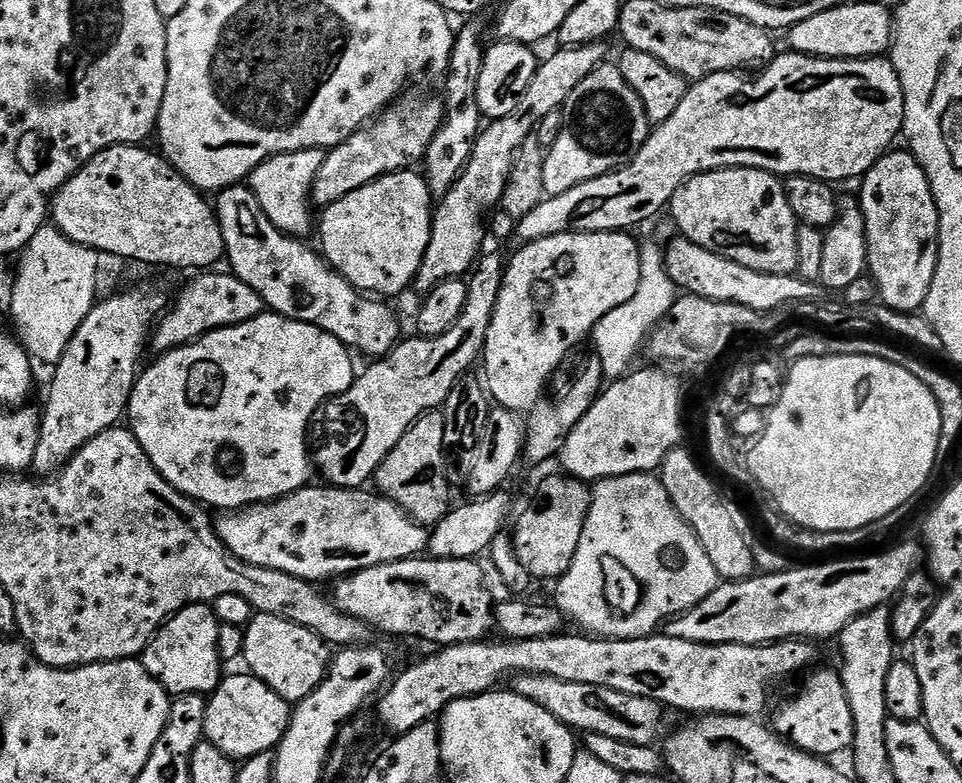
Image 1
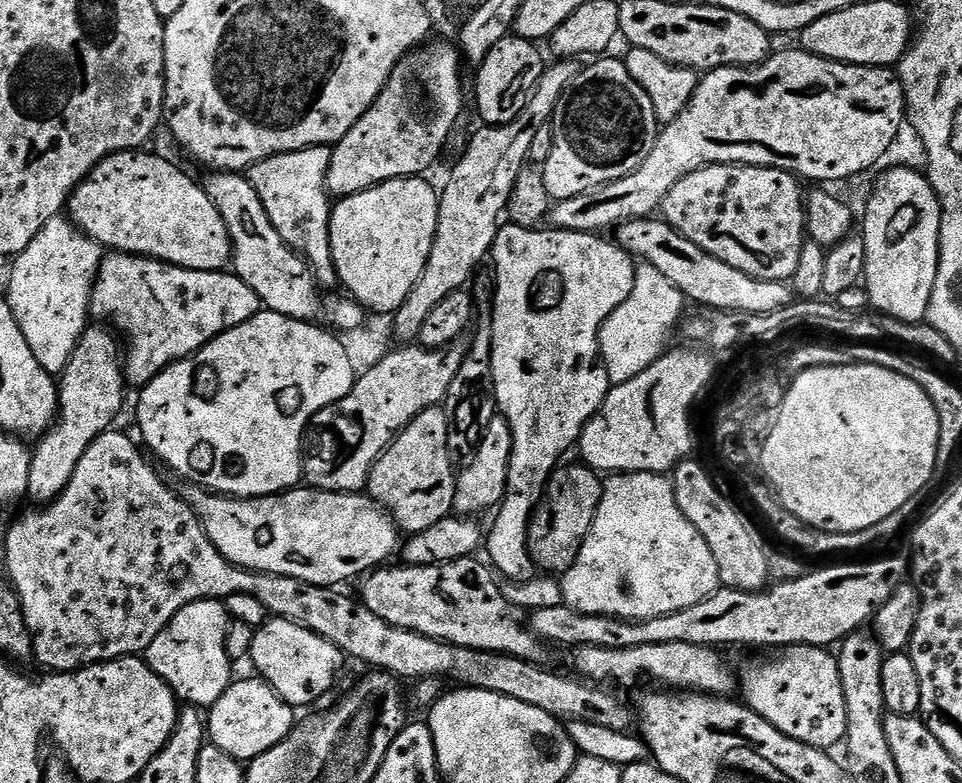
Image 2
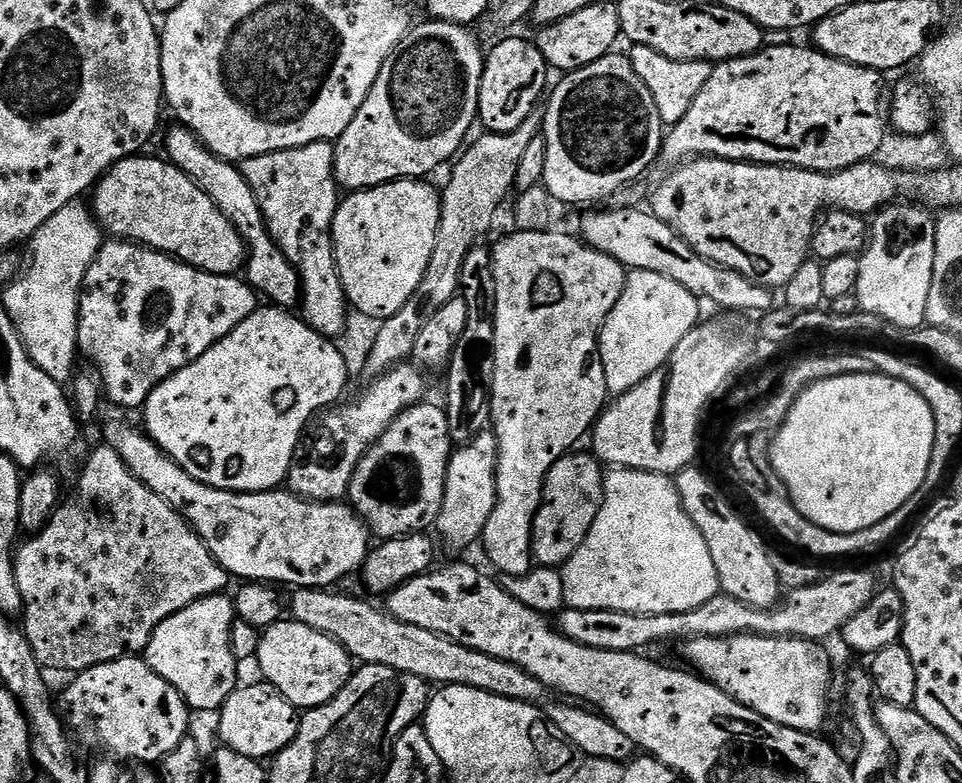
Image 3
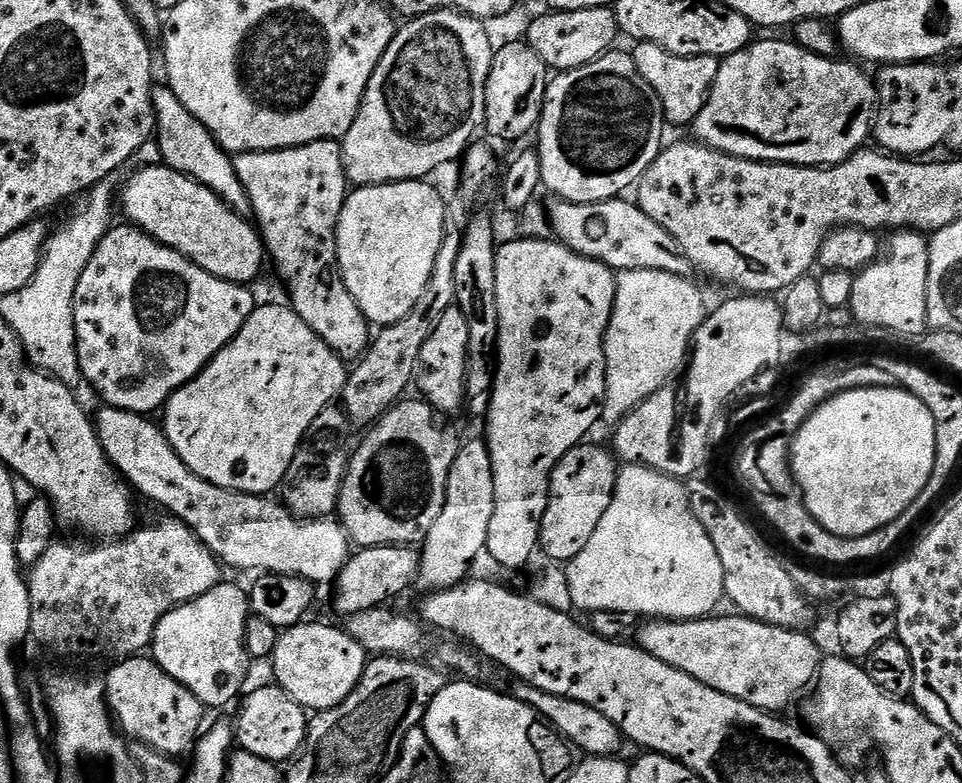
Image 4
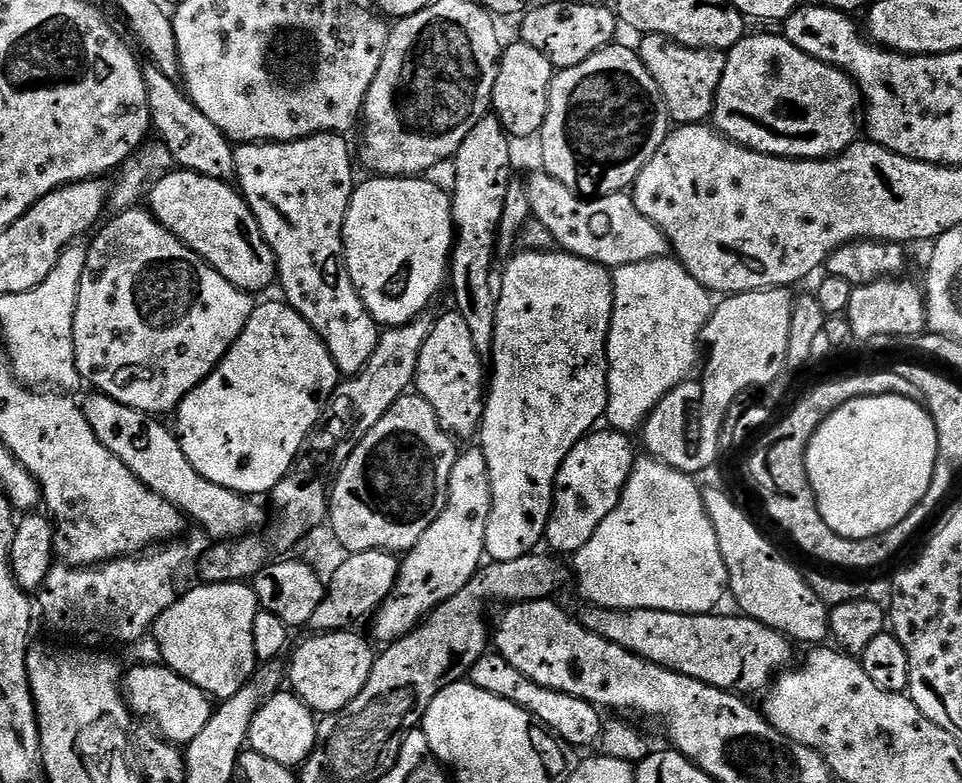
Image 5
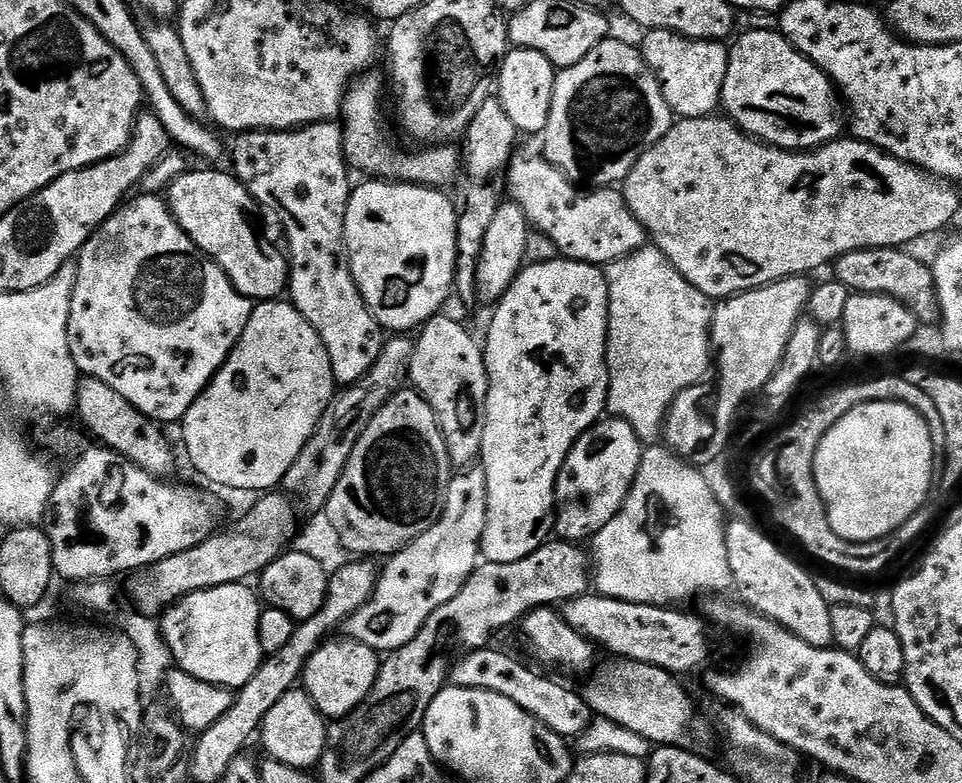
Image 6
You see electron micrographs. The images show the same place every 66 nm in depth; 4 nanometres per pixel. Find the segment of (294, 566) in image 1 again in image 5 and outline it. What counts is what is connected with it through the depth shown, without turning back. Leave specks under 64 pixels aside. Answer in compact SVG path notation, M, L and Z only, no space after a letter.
M92 394L88 401L83 401L82 407L86 422L90 422L90 430L94 430L98 442L102 442L102 446L106 446L106 450L110 450L110 454L122 458L122 462L126 462L128 469L145 486L158 493L163 500L170 502L178 511L183 512L191 523L193 520L194 523L201 524L213 536L211 538L213 541L235 540L265 527L265 509L263 512L256 505L259 503L255 499L241 496L238 492L231 492L206 478L202 478L202 474L198 474L198 470L194 470L194 466L190 466L186 454L182 454L182 446L180 441L176 439L175 431L169 425L167 428L166 425L159 424L156 421L159 419L153 418L149 413L134 410L130 406L103 394Z

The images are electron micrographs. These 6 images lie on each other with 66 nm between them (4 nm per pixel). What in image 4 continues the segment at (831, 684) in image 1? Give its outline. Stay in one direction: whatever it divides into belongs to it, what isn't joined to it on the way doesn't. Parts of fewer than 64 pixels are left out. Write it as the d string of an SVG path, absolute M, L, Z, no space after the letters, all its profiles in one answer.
M713 614L707 618L699 620L662 620L659 618L649 619L638 631L635 633L635 643L642 650L646 650L650 654L654 654L654 658L658 658L662 662L666 662L666 666L674 666L674 670L682 670L682 674L690 674L698 682L702 682L706 686L710 686L710 690L718 690L722 694L726 694L730 698L738 698L742 702L746 702L750 706L762 709L763 712L770 712L773 714L783 713L783 708L788 708L804 691L813 687L814 681L820 675L820 665L822 663L822 655L820 656L820 648L814 641L808 637L807 631L795 632L792 628L783 628L782 626L774 626L767 624L761 620L751 620L749 616L742 616L739 614L731 614L732 616L720 616L721 614Z

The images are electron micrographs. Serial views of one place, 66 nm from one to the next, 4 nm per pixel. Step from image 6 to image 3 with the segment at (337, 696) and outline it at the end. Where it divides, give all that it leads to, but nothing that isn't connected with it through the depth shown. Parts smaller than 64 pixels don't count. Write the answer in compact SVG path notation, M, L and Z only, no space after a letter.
M281 618L276 624L263 629L258 654L255 663L260 664L260 672L265 681L279 690L282 698L286 698L297 710L317 708L342 690L354 671L354 661L350 653L342 647L334 638L322 634L318 630L310 630L310 626L302 626L302 622L291 618Z

